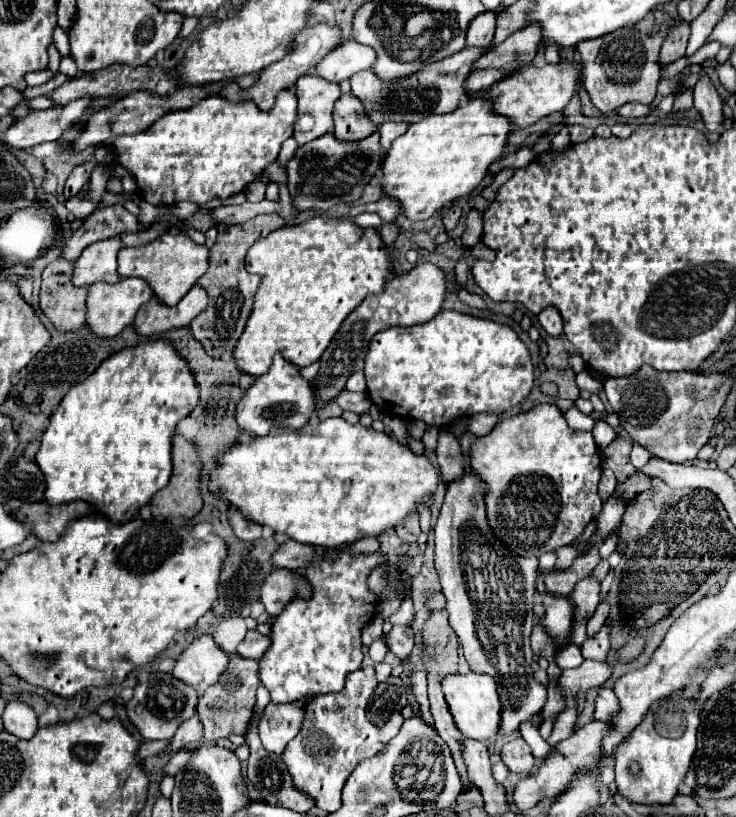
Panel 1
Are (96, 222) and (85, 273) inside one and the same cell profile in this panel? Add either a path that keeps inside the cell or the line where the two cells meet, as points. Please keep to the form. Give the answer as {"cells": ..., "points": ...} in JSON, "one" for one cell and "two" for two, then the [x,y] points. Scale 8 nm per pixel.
{"cells":"two","points":[[74,262],[80,257],[82,250],[86,246],[106,238],[123,235]]}

